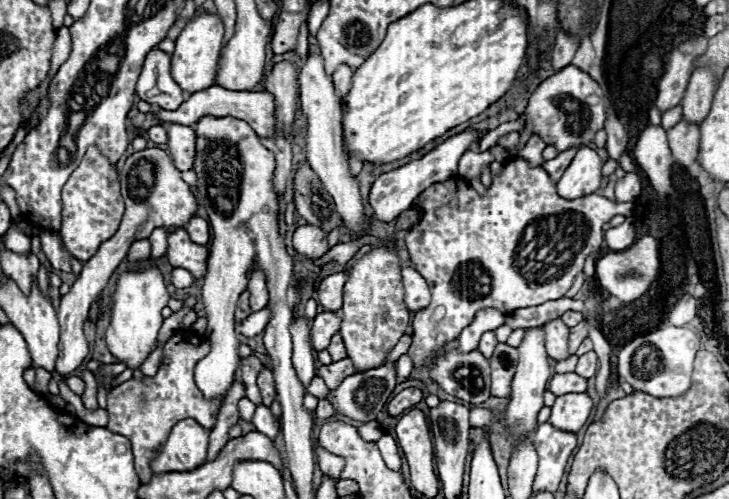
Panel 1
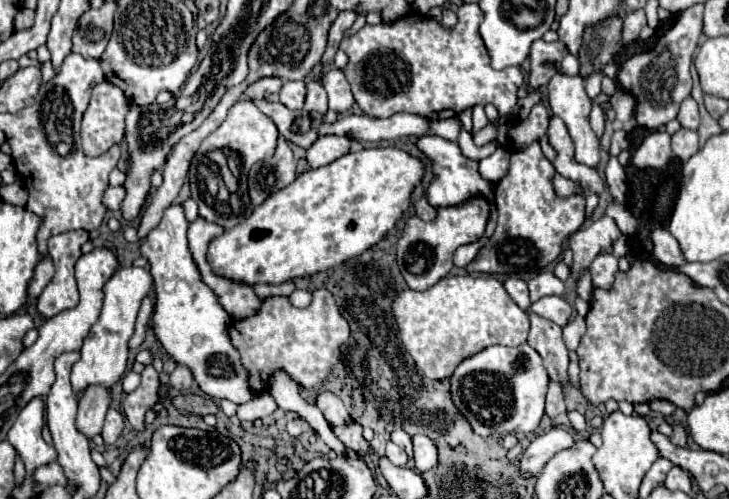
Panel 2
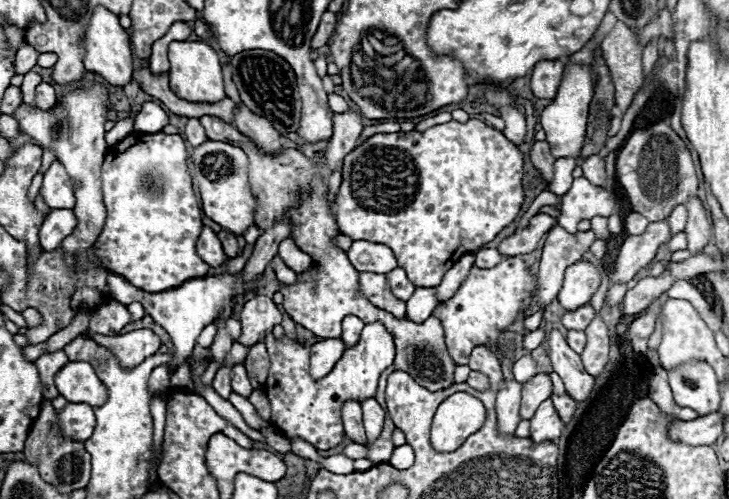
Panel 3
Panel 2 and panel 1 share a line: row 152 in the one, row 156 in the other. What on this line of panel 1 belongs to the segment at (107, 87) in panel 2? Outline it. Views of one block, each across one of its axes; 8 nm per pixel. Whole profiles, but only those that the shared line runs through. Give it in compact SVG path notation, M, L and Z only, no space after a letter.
M90 148L82 164L68 178L62 192L62 200L64 210L60 236L72 256L76 256L78 260L90 260L100 248L100 244L110 240L120 226L124 214L124 200L120 196L120 176L96 148Z

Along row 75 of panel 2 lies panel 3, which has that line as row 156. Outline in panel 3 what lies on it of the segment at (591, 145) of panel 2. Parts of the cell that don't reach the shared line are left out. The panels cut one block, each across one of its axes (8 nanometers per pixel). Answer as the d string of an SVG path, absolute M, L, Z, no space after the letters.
M566 64L562 82L558 86L558 92L550 106L546 106L540 114L540 124L546 132L546 142L550 144L550 150L556 158L564 156L580 156L582 140L586 134L586 118L588 118L588 106L594 94L594 68L586 64Z

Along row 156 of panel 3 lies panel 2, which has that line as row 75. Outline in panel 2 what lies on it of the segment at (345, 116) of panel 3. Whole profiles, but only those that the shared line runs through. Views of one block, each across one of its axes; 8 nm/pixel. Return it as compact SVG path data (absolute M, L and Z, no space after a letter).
M332 68L322 76L322 86L328 92L328 108L334 112L346 112L354 104L354 96L350 92L350 84L342 70Z

